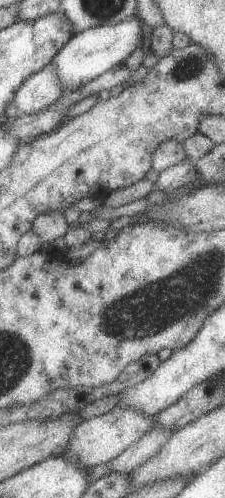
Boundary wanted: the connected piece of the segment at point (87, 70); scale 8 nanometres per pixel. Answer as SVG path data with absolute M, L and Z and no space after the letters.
M138 16L116 26L106 25L75 33L73 39L53 60L62 90L77 91L117 66L123 66L125 60L133 54L133 50L141 44L141 40L143 40L143 21Z

